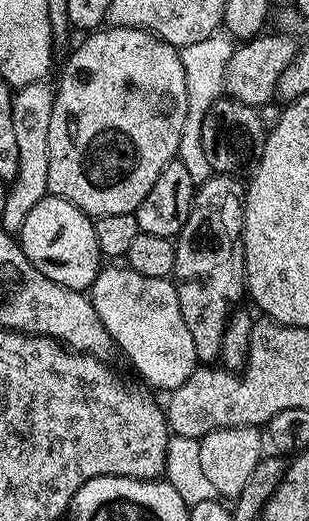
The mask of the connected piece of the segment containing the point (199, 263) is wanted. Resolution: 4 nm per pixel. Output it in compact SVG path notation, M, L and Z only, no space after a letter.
M212 174L205 183L195 189L193 206L189 206L189 218L185 218L185 226L179 231L175 245L175 270L173 280L177 290L177 298L181 306L181 318L185 318L185 327L193 334L195 358L199 362L218 361L221 350L221 334L225 330L227 320L233 306L244 299L247 290L245 270L245 254L243 253L243 201L245 184L238 175L224 176Z

